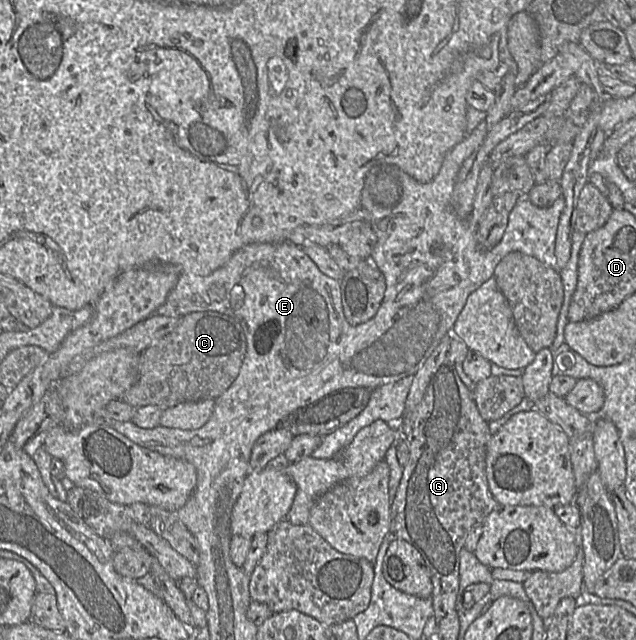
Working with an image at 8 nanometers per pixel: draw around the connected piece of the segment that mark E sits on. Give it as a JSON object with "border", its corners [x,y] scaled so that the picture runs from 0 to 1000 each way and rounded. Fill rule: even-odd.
{"border":[[[759,189],[744,206],[736,209],[726,219],[726,222],[714,228],[701,241],[690,270],[675,286],[660,286],[654,283],[624,259],[597,259],[591,263],[590,273],[585,272],[575,278],[568,303],[568,325],[571,330],[579,333],[577,348],[583,352],[591,367],[591,383],[583,400],[585,408],[588,414],[601,425],[607,439],[607,453],[599,478],[590,495],[575,505],[566,506],[563,509],[552,509],[546,503],[539,489],[535,441],[509,430],[472,386],[451,377],[442,377],[436,380],[396,380],[385,383],[373,394],[369,394],[352,416],[335,423],[325,431],[285,428],[280,442],[263,463],[259,473],[247,483],[244,489],[245,492],[272,497],[285,497],[305,488],[338,486],[357,491],[360,494],[366,494],[381,506],[388,528],[388,550],[374,588],[362,602],[362,605],[338,623],[335,645],[329,656],[318,667],[307,672],[286,672],[258,666],[222,669],[214,666],[206,658],[190,659],[181,656],[167,656],[167,661],[175,669],[198,681],[203,688],[214,692],[215,695],[234,703],[245,705],[255,711],[292,719],[305,727],[310,738],[308,763],[294,784],[285,794],[275,798],[275,803],[302,833],[313,853],[314,873],[308,888],[316,888],[319,895],[325,895],[327,900],[340,900],[340,897],[346,897],[346,892],[349,892],[347,884],[352,883],[351,877],[355,873],[355,856],[360,855],[360,841],[363,838],[365,795],[381,767],[387,745],[395,738],[395,705],[401,691],[410,680],[434,670],[440,658],[462,641],[491,630],[524,613],[552,606],[575,606],[588,609],[608,600],[623,598],[638,589],[649,589],[668,569],[671,561],[692,538],[693,531],[703,522],[709,522],[709,514],[712,513],[717,498],[731,478],[737,461],[775,433],[780,416],[800,395],[819,394],[843,403],[860,417],[869,419],[871,422],[877,420],[876,403],[873,398],[873,381],[879,341],[887,325],[887,311],[884,308],[879,308],[869,317],[869,320],[858,325],[840,320],[830,308],[821,308],[816,311],[800,334],[799,350],[788,377],[777,388],[767,392],[756,389],[752,383],[748,375],[748,363],[745,358],[742,358],[739,345],[726,344],[712,330],[709,323],[709,309],[723,263],[726,261],[728,253],[759,225],[766,208],[767,200],[764,191]],[[344,448],[355,452],[355,464],[352,469],[341,466],[340,463],[340,452]]]}

